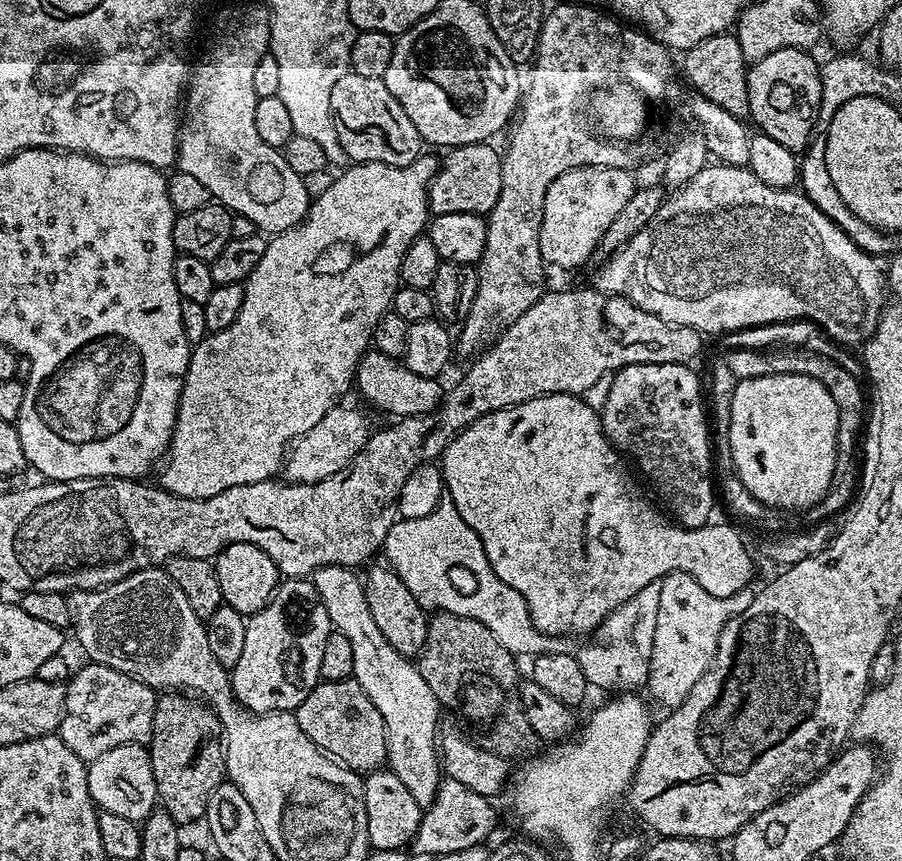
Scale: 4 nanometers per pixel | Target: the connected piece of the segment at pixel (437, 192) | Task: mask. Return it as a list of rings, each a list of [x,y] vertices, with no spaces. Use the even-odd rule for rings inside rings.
[[[491,143],[467,144],[457,148],[449,148],[439,161],[436,177],[428,188],[428,211],[432,216],[442,214],[478,214],[487,217],[494,210],[494,202],[498,202],[498,194],[502,194],[502,156],[492,149]]]

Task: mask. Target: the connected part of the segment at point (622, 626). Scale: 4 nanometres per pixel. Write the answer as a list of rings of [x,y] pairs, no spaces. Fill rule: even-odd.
[[[661,581],[642,586],[634,598],[622,602],[591,633],[592,644],[575,649],[576,661],[582,666],[582,674],[593,689],[640,690],[645,687],[650,670],[651,650],[654,649],[654,632],[657,629],[658,604],[661,601]]]

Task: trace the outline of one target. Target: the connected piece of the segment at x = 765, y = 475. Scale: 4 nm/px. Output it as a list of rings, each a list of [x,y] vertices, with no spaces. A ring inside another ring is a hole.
[[[770,374],[762,378],[750,378],[741,380],[733,387],[732,401],[730,402],[730,426],[728,427],[730,438],[730,454],[736,467],[736,477],[746,486],[746,490],[758,502],[762,502],[767,508],[773,510],[792,510],[788,508],[800,508],[807,510],[820,503],[831,487],[834,477],[837,475],[836,466],[836,439],[838,438],[838,406],[834,398],[830,398],[830,390],[818,382],[818,378],[810,378],[806,374]]]

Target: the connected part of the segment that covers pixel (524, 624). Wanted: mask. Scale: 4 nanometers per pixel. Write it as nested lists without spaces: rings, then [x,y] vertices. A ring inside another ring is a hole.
[[[442,499],[426,517],[397,519],[390,534],[386,534],[382,556],[388,559],[385,561],[396,571],[398,578],[402,578],[406,590],[410,590],[426,610],[449,612],[451,616],[465,616],[482,622],[482,626],[486,626],[486,630],[490,630],[494,638],[498,638],[498,642],[502,642],[502,646],[517,658],[535,658],[544,652],[557,651],[557,637],[538,630],[530,618],[526,598],[494,574],[480,536],[462,522],[462,514],[458,514],[452,500]],[[452,568],[464,568],[472,574],[476,582],[474,592],[464,594],[452,584],[452,580],[446,580],[450,578]]]

